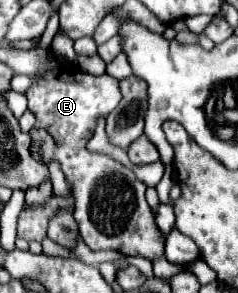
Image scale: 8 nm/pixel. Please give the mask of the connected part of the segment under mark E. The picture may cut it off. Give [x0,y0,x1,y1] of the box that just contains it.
[25,56,165,262]

